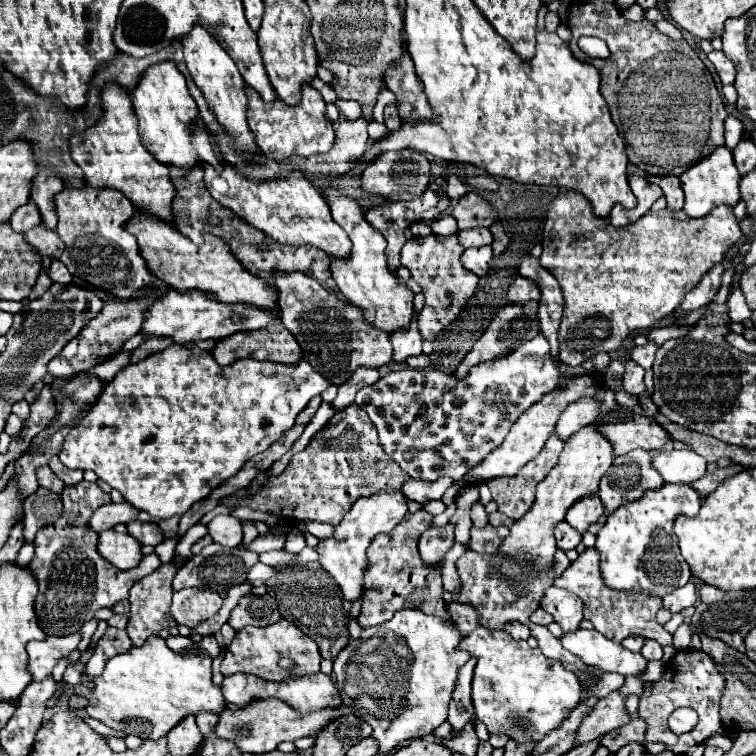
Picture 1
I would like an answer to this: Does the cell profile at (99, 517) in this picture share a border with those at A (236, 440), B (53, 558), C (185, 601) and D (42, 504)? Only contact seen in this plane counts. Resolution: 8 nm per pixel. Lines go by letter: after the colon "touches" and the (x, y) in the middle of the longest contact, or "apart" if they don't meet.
A: touches (132, 506)
B: touches (92, 514)
C: apart
D: apart

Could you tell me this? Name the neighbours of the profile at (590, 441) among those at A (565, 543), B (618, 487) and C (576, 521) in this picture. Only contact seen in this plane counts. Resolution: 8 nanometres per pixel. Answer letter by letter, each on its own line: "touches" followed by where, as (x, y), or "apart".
A: touches (554, 533)
B: touches (603, 475)
C: touches (576, 502)

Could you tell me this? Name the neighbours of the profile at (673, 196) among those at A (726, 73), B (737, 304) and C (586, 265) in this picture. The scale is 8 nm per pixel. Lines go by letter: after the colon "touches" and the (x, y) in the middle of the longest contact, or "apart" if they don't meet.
A: apart
B: apart
C: touches (673, 211)

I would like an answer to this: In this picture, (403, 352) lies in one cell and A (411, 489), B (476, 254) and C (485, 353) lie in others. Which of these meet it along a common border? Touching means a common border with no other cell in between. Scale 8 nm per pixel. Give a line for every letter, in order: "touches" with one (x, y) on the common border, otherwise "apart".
A: apart
B: apart
C: apart

